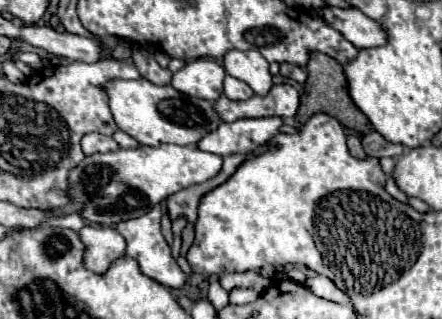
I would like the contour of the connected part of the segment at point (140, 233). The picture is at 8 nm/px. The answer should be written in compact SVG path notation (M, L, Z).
M156 204L148 214L140 216L140 218L132 218L132 220L124 220L118 224L118 232L126 238L126 256L138 260L140 264L140 270L150 276L152 280L168 286L168 288L182 288L184 282L186 282L186 274L180 270L178 262L172 258L172 252L170 252L170 246L166 244L162 232L160 232L160 204Z

